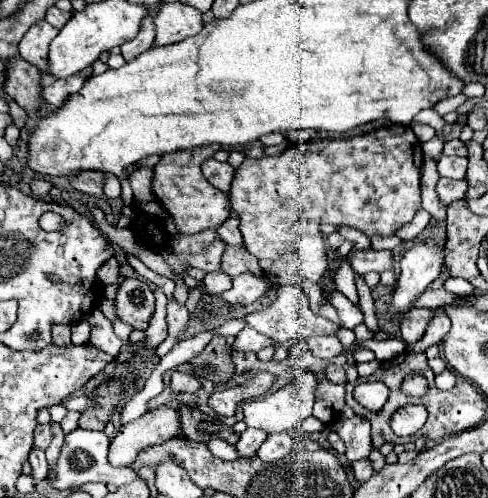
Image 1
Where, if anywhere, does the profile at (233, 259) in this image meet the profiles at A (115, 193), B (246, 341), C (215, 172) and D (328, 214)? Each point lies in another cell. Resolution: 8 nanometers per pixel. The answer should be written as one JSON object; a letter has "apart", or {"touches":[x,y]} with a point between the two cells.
{"A":"apart","B":"apart","C":"apart","D":{"touches":[251,253]}}

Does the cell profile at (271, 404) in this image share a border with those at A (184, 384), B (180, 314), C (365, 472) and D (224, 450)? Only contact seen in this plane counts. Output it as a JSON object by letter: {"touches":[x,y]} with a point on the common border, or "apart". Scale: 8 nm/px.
{"A":"apart","B":"apart","C":"apart","D":"apart"}

